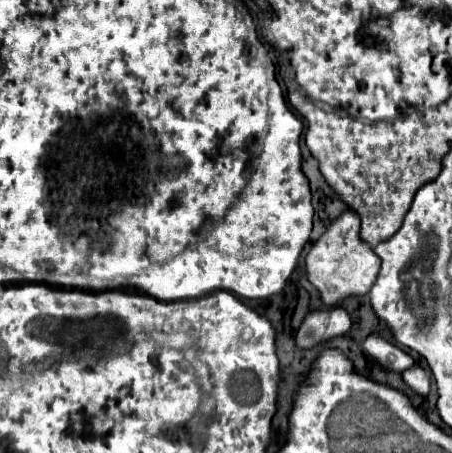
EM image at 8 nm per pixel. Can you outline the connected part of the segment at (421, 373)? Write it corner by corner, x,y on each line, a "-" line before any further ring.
413,365
411,369
407,369
407,373
403,373
403,379
421,397
429,393
429,375
421,365

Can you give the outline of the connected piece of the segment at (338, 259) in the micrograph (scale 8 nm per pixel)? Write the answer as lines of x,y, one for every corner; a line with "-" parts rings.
347,209
327,227
327,231
313,243
311,251
305,257
307,277
319,289
321,299
327,307
339,305
349,295
369,293
369,289
381,269
381,259
375,255
375,251
371,249
369,243
361,241
359,231
361,231
359,215
351,209

